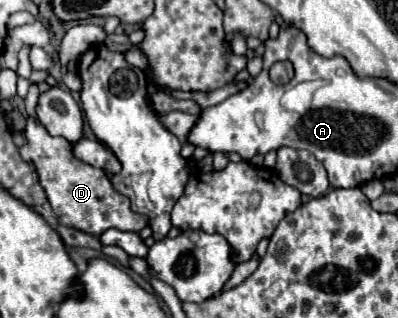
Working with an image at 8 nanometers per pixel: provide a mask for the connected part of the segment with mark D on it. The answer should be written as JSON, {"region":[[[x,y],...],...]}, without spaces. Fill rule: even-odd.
{"region":[[[34,117],[26,119],[24,137],[26,145],[20,147],[20,155],[24,161],[32,161],[36,165],[40,185],[44,187],[60,225],[74,227],[96,237],[110,227],[120,231],[140,231],[148,225],[148,217],[142,217],[130,209],[130,199],[112,187],[102,169],[82,163],[72,155],[72,145],[66,139],[48,135],[48,131]]]}

